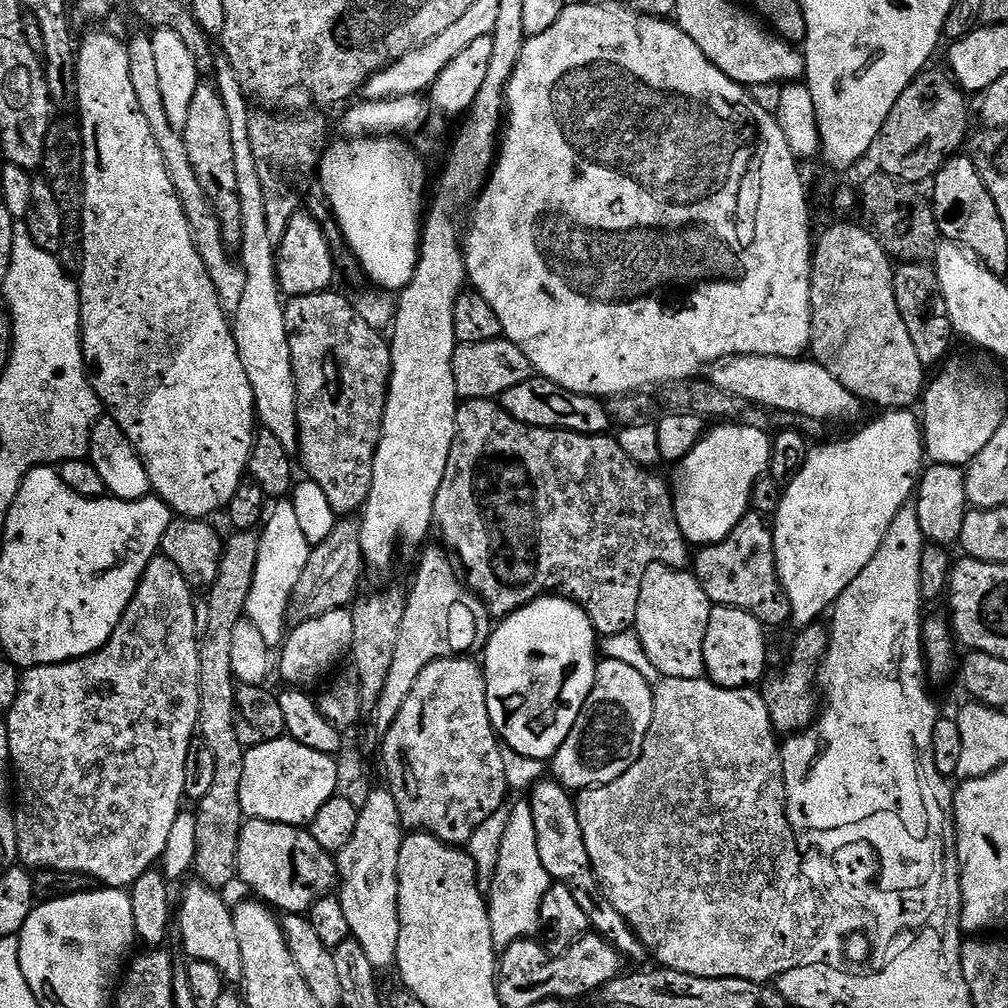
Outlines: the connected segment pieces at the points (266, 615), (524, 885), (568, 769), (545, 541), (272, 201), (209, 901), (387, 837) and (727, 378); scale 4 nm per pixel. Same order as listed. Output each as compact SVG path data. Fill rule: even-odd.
M285 498L275 505L276 509L271 509L270 515L267 517L266 523L263 525L262 531L262 551L260 553L260 561L256 567L254 574L254 586L250 590L250 598L246 609L247 619L258 628L262 638L266 640L270 646L283 645L286 635L286 621L288 620L288 605L292 603L292 595L298 586L299 579L302 578L302 570L306 570L306 562L310 545L306 537L302 534L301 525L297 521L297 515L294 512L294 506L291 499Z
M531 803L516 804L508 812L508 825L506 834L502 834L502 846L500 857L496 863L496 873L492 879L492 890L487 893L488 913L490 914L490 930L494 938L494 946L497 950L503 950L519 940L535 937L541 931L540 911L542 910L542 898L550 890L554 883L550 874L546 874L546 866L542 866L542 858L538 858L538 842L534 830L534 814Z
M601 659L596 665L594 686L584 703L574 730L550 761L551 775L569 790L591 790L614 782L638 762L650 722L654 718L653 685L622 662Z
M466 400L457 407L454 446L450 446L446 474L438 490L438 498L434 498L432 518L435 531L437 533L440 531L440 536L444 539L443 547L454 554L462 572L464 567L463 575L466 577L467 587L483 600L484 607L493 617L505 618L512 612L525 608L532 601L541 599L545 594L555 594L580 605L580 609L588 615L590 622L596 627L597 633L604 638L627 632L635 625L642 578L646 570L650 570L650 566L664 564L667 568L684 570L690 564L690 552L688 556L690 545L678 526L669 485L665 481L663 484L651 471L630 462L630 458L622 454L622 446L618 446L615 438L608 434L583 436L573 432L528 428L524 424L519 424L514 418L510 418L510 414L506 414L496 400Z
M253 115L250 126L250 146L254 150L254 162L258 162L258 178L262 182L262 195L266 206L266 227L272 245L278 246L290 226L290 218L301 211L300 192L296 189L299 180L308 180L317 175L318 169L326 155L324 147L328 144L328 124L320 116L296 116L293 120L271 120L270 117Z
M192 882L178 904L177 925L181 928L182 944L191 960L210 962L222 974L225 983L236 986L244 978L242 970L242 950L239 949L238 934L235 933L233 911L222 900L219 891L199 882Z
M373 787L366 806L359 808L354 838L338 854L338 899L346 922L350 922L351 939L366 950L366 958L378 970L391 969L398 946L398 854L406 832L400 823L394 794L387 787Z
M735 356L711 369L710 384L725 396L742 398L749 406L759 406L773 412L789 412L808 420L856 420L862 402L830 370L811 358L786 360L777 356Z

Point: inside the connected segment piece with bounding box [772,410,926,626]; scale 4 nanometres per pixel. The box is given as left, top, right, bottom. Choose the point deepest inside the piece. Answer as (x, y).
(833, 518)

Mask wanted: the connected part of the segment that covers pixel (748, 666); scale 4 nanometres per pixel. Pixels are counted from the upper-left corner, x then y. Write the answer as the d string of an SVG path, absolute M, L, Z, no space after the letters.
M713 607L704 643L707 679L720 688L751 688L759 685L765 679L764 667L768 664L768 640L764 632L765 625L746 610Z

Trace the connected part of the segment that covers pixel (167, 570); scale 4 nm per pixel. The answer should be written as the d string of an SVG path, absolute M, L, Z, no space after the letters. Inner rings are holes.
M163 554L157 556L149 562L144 576L140 579L138 590L134 594L134 598L130 602L130 606L126 606L126 614L122 614L122 618L118 622L116 632L111 638L101 646L96 652L92 652L88 656L83 656L80 660L68 660L64 664L43 664L37 668L27 669L20 677L20 692L16 695L15 702L6 713L6 723L8 726L8 737L10 738L10 761L11 771L14 773L14 788L20 791L20 804L15 809L16 813L16 851L19 859L23 861L29 869L32 870L51 870L61 874L65 872L77 872L80 876L91 876L93 880L101 885L110 888L127 889L142 874L146 874L159 861L166 850L166 842L170 842L170 830L174 830L175 819L178 818L182 811L182 805L185 803L184 787L186 786L186 758L193 751L194 737L198 732L200 719L198 718L198 654L200 653L200 645L198 643L198 612L196 616L196 604L192 601L194 590L186 582L186 578L182 578L178 566L174 566L174 562L170 562L170 558L166 558Z

